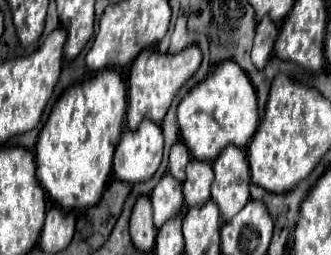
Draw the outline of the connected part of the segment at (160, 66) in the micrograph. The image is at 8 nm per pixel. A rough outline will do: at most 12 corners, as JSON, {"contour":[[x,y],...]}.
{"contour":[[199,46],[179,54],[145,48],[129,72],[127,126],[161,124],[201,64]]}

